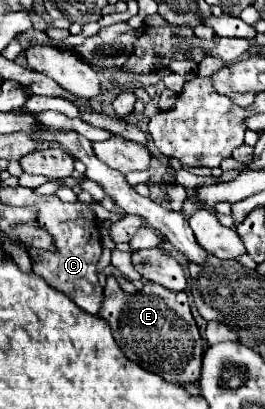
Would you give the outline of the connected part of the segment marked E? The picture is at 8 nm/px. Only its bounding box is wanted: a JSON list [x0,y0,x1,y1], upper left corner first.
[98,277,204,385]

